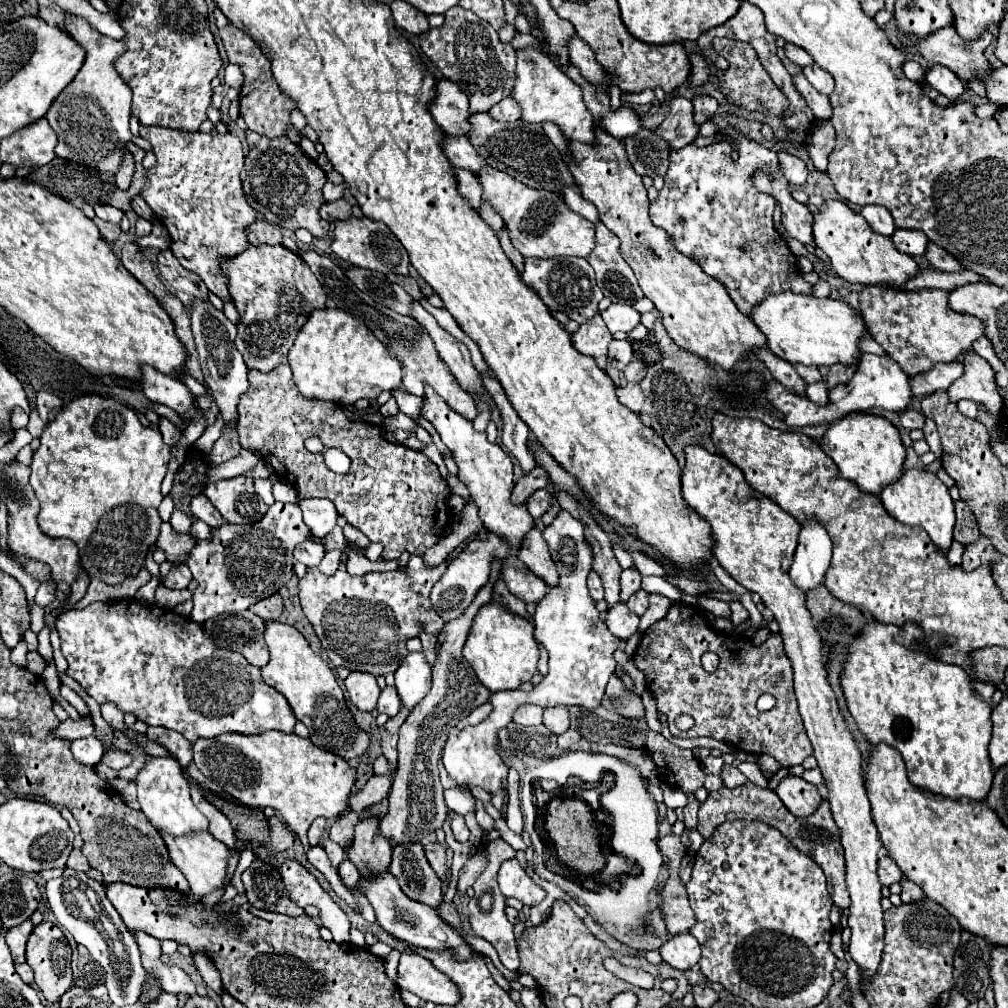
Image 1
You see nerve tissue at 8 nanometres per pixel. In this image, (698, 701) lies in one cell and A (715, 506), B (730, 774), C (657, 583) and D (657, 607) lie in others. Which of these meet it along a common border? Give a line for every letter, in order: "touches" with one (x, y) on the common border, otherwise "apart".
A: touches (795, 694)
B: apart
C: touches (684, 602)
D: touches (657, 620)

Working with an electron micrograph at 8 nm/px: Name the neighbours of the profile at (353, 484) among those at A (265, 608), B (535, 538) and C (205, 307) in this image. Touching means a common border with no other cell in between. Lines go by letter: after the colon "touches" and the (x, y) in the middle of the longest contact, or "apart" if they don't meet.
A: apart
B: apart
C: touches (242, 395)

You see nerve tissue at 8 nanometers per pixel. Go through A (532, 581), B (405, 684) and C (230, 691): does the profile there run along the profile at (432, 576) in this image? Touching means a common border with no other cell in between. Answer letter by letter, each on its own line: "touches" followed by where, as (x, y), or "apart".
A: apart
B: touches (401, 663)
C: apart

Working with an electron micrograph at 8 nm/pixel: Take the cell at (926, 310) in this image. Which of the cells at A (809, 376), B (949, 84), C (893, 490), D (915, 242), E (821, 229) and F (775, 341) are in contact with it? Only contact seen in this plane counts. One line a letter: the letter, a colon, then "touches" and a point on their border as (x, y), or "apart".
A: apart
B: apart
C: apart
D: apart
E: touches (881, 284)
F: touches (865, 322)

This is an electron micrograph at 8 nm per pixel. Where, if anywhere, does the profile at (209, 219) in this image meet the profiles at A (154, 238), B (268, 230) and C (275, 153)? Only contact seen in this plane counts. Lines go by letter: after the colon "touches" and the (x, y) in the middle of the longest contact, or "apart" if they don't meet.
A: touches (167, 231)
B: touches (245, 232)
C: touches (243, 188)

